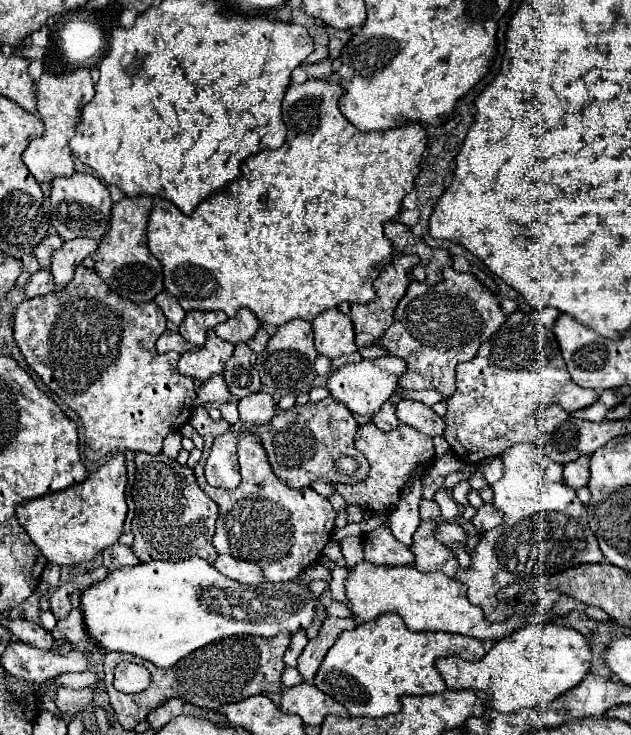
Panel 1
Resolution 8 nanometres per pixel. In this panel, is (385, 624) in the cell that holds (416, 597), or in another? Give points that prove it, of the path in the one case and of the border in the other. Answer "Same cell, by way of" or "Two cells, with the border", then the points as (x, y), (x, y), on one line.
Two cells, with the border (360, 622), (372, 621), (372, 619), (377, 619), (384, 613), (395, 613), (402, 617), (410, 631), (450, 632), (467, 635), (483, 641)

